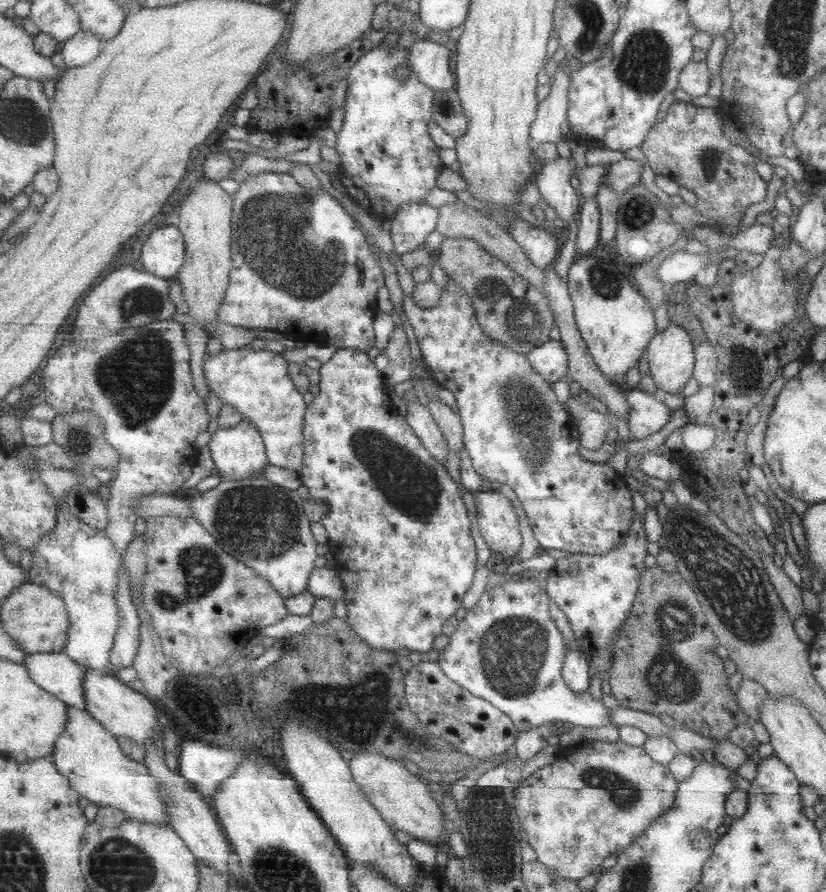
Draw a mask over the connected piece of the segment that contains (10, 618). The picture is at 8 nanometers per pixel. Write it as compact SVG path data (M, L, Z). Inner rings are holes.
M28 582L14 590L14 594L2 604L2 621L10 635L29 653L62 653L70 642L73 620L69 604L53 589Z

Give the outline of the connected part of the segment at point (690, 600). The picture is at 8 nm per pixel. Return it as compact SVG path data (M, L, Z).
M658 564L646 567L640 586L632 614L622 624L612 649L613 663L608 677L612 687L610 694L622 707L656 717L666 714L677 725L705 738L725 740L738 725L751 724L737 702L736 693L729 687L724 660L717 653L719 640L707 623L707 616L692 586L677 570L668 572Z

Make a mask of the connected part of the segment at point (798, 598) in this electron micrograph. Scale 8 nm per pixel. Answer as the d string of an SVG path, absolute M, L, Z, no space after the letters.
M766 554L761 556L764 568L767 570L771 583L775 586L776 592L784 608L788 611L791 619L794 621L805 614L804 603L802 601L802 591L794 583L782 567L776 566L773 557Z

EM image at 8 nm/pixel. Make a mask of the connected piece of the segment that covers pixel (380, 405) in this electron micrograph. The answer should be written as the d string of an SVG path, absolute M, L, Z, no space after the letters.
M355 348L339 349L326 364L322 365L322 381L320 393L309 404L306 415L306 467L301 475L305 485L310 489L310 497L316 502L326 504L328 513L322 523L328 528L332 538L331 549L337 561L336 567L340 570L340 576L346 584L347 619L350 626L354 627L358 634L362 635L373 648L390 651L400 651L407 648L419 653L432 652L438 637L445 633L446 623L453 619L458 610L464 607L464 598L472 588L476 574L478 574L478 548L472 532L472 518L468 512L468 506L462 498L463 485L454 480L454 476L448 472L445 464L427 448L421 436L415 432L407 415L400 414L395 395L390 392L384 371L380 370L370 358L370 354Z

